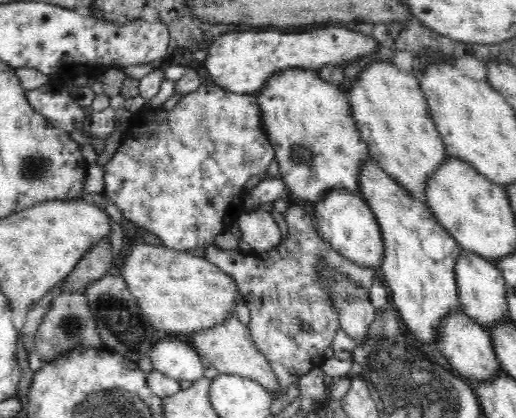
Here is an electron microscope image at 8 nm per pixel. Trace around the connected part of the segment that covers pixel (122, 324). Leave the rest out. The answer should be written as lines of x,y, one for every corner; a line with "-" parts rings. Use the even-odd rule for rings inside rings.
106,274
85,288
85,295
93,314
101,341
106,348
137,364
141,356
151,350
152,336
156,328
139,307
136,297
130,292
121,275

